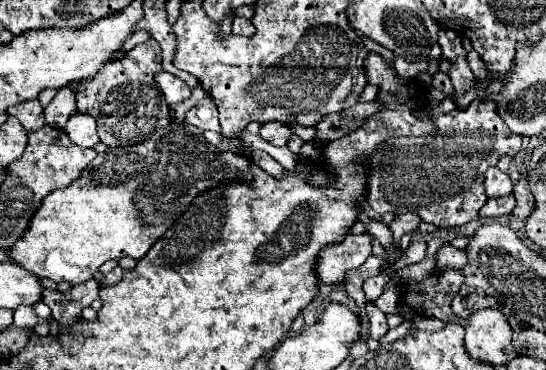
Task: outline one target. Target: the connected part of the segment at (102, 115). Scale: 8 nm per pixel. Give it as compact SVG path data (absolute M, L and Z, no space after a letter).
M148 40L134 46L120 60L100 68L100 74L86 80L70 82L76 92L76 112L90 114L98 124L100 142L106 146L132 146L148 140L158 128L172 124L170 106L156 86L154 74L162 70L160 44Z

